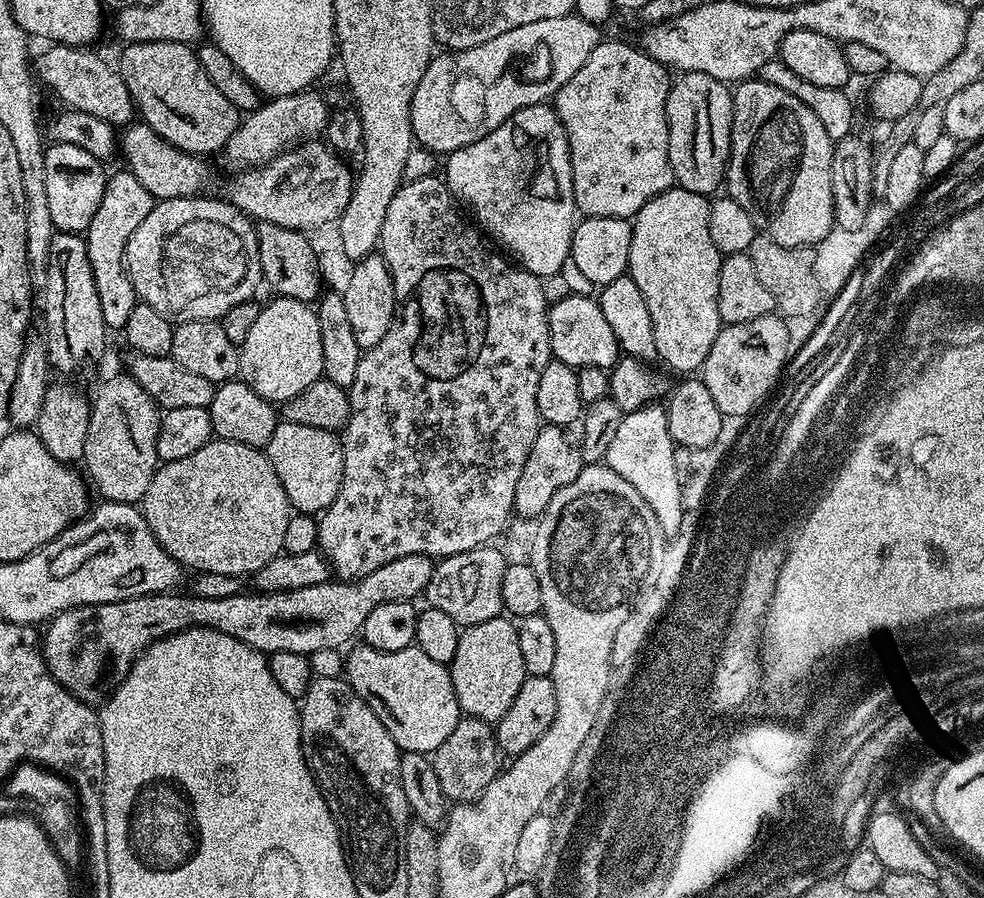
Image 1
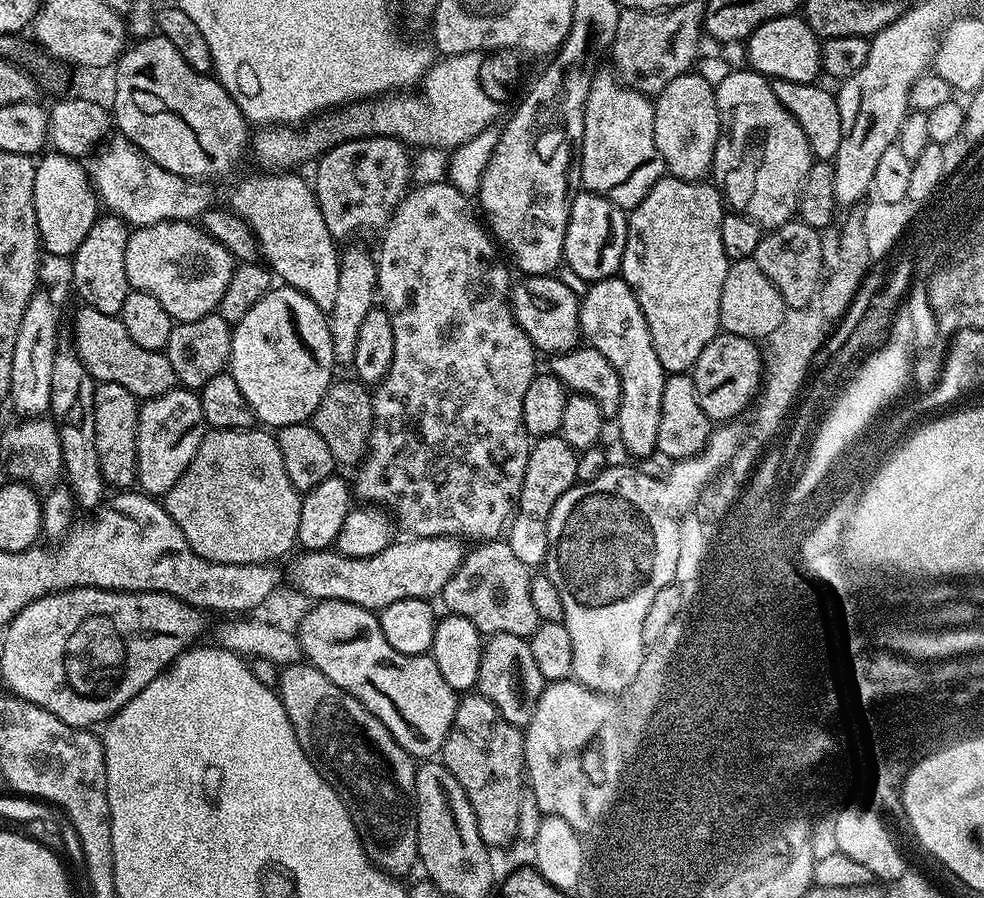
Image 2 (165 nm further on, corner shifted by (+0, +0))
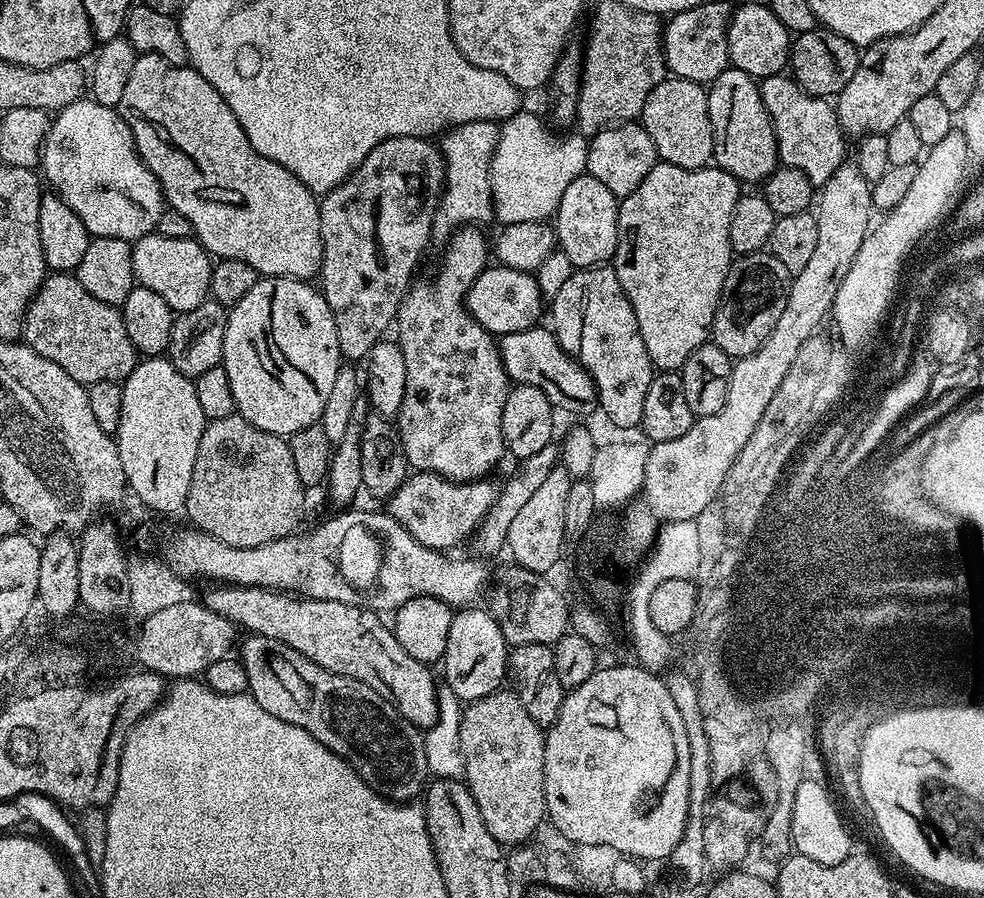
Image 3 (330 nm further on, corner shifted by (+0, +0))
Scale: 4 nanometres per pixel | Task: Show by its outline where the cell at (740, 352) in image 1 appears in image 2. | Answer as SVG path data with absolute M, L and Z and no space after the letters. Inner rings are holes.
M721 331L698 354L698 362L691 370L692 381L698 390L698 402L713 422L731 421L749 405L762 380L760 352L757 341L747 340L738 334Z

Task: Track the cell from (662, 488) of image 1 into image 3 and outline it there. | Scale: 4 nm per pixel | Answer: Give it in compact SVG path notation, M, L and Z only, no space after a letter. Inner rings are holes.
M601 266L598 268L581 268L573 271L570 278L566 278L566 282L562 286L562 290L558 290L556 296L551 297L550 312L552 308L552 321L550 327L552 333L556 335L556 341L562 346L562 350L566 350L566 354L570 354L575 360L582 365L590 374L590 378L596 387L596 399L598 401L599 411L608 415L608 420L616 428L633 428L639 429L640 419L642 418L642 405L646 402L646 389L649 388L650 382L654 375L654 369L650 358L646 354L646 342L642 342L642 334L638 330L638 318L634 318L634 310L630 306L630 298L626 298L626 294L622 290L622 282L618 282L616 270L611 266Z

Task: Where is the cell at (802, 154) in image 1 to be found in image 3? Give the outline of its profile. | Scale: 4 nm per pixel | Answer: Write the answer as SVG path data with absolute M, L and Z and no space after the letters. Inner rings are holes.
M729 66L707 85L706 91L715 167L729 172L745 185L759 185L778 167L780 158L772 119L766 114L766 106L762 106L759 83L750 74Z

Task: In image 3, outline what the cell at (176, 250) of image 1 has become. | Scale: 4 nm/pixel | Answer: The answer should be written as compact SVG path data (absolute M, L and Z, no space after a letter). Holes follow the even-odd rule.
M149 234L132 244L132 274L139 287L154 290L154 294L164 299L176 314L194 310L194 306L209 299L213 263L213 257L195 238L166 238Z

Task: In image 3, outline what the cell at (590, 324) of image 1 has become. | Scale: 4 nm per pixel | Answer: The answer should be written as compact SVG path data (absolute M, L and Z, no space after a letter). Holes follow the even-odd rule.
M502 263L489 266L474 278L468 291L468 313L487 332L499 338L506 334L514 334L518 330L537 327L540 311L545 311L546 300L542 295L535 275L531 272L519 272Z

